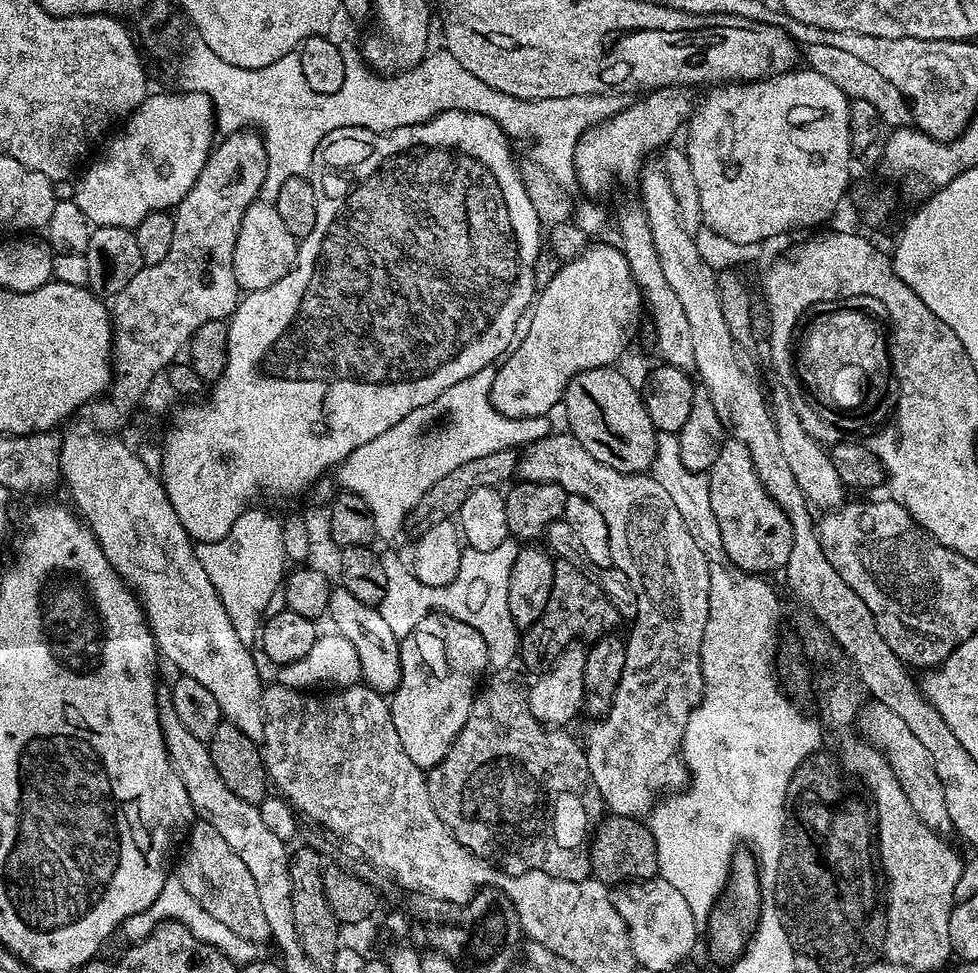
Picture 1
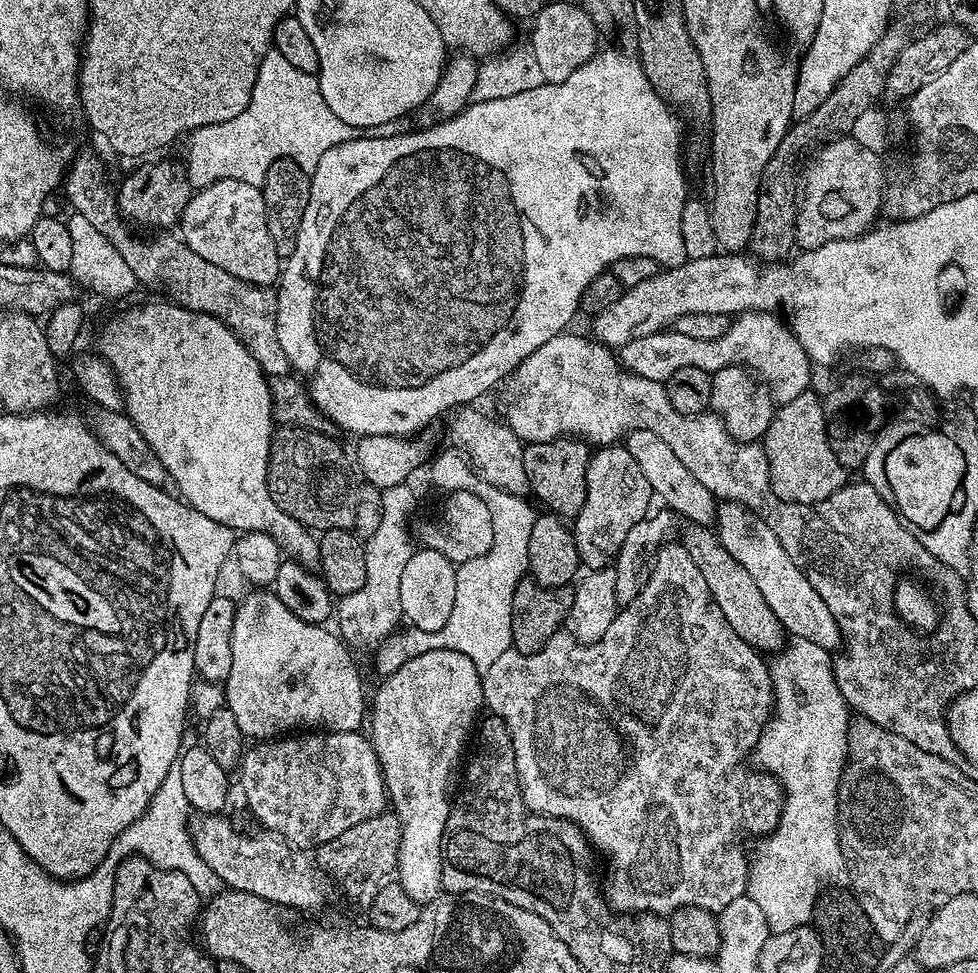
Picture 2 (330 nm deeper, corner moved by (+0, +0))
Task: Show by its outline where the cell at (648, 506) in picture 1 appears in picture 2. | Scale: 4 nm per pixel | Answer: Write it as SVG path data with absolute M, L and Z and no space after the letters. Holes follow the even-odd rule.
M669 542L656 553L652 573L638 598L617 611L614 622L610 622L606 634L602 634L598 642L581 644L572 637L571 631L561 630L552 635L542 650L534 654L511 650L502 654L502 658L497 658L490 670L482 673L484 708L500 716L501 722L508 727L506 732L516 755L516 771L522 777L520 793L524 805L537 816L553 816L577 824L593 849L597 853L605 852L612 859L612 885L608 892L606 888L606 900L611 907L613 904L620 912L662 917L686 906L719 914L723 908L730 906L730 902L734 902L734 898L747 893L750 856L746 848L744 852L744 836L767 836L780 825L784 809L784 791L779 782L770 773L761 772L749 761L749 765L744 761L747 756L749 759L753 755L758 738L764 733L774 711L768 665L769 661L761 653L742 642L742 638L730 630L730 622L722 618L722 610L718 610L712 601L710 590L706 590L706 582L683 543Z

